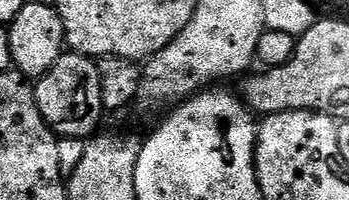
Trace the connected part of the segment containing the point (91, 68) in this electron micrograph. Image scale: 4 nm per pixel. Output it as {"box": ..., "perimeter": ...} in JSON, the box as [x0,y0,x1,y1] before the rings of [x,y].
{"box":[33,51,106,138],"perimeter":[[[72,51],[62,52],[51,71],[47,71],[36,82],[33,94],[43,119],[58,138],[88,138],[98,132],[97,124],[106,110],[103,107],[103,91],[99,91],[99,71],[94,58]]]}

